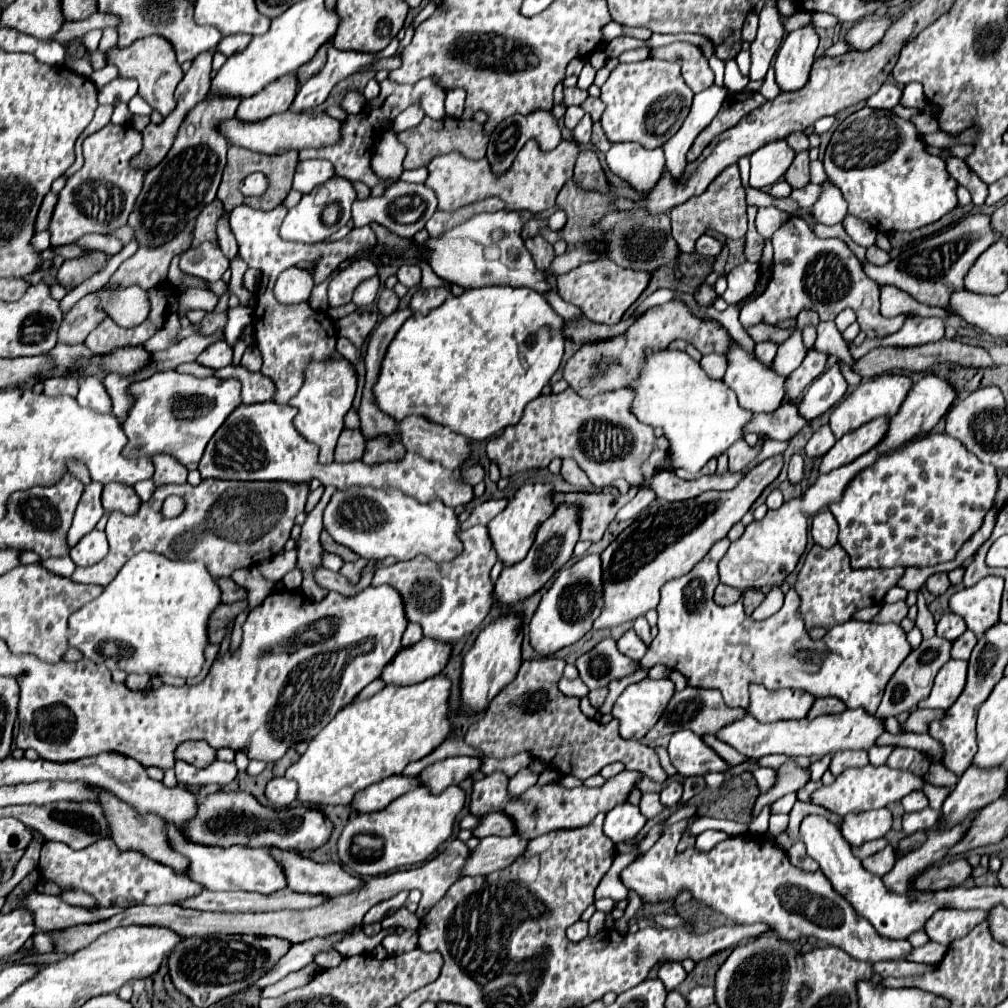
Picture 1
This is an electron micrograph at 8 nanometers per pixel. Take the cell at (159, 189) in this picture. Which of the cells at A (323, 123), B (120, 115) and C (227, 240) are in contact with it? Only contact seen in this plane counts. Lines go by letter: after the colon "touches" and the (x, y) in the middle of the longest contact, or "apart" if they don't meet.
A: touches (222, 132)
B: apart
C: apart

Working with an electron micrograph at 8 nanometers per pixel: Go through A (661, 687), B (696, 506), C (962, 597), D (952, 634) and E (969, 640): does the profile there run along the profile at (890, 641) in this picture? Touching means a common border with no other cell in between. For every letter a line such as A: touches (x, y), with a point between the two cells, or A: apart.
A: touches (624, 690)
B: touches (688, 570)
C: apart
D: apart
E: apart

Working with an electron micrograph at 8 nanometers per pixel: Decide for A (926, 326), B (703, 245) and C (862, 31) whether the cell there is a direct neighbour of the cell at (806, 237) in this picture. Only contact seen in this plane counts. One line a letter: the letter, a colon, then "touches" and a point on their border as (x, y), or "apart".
A: touches (900, 328)
B: apart
C: apart

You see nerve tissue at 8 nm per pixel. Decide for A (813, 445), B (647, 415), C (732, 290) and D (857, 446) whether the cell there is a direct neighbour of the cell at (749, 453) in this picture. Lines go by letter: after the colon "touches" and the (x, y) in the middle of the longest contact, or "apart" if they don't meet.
A: apart
B: touches (734, 442)
C: apart
D: apart

